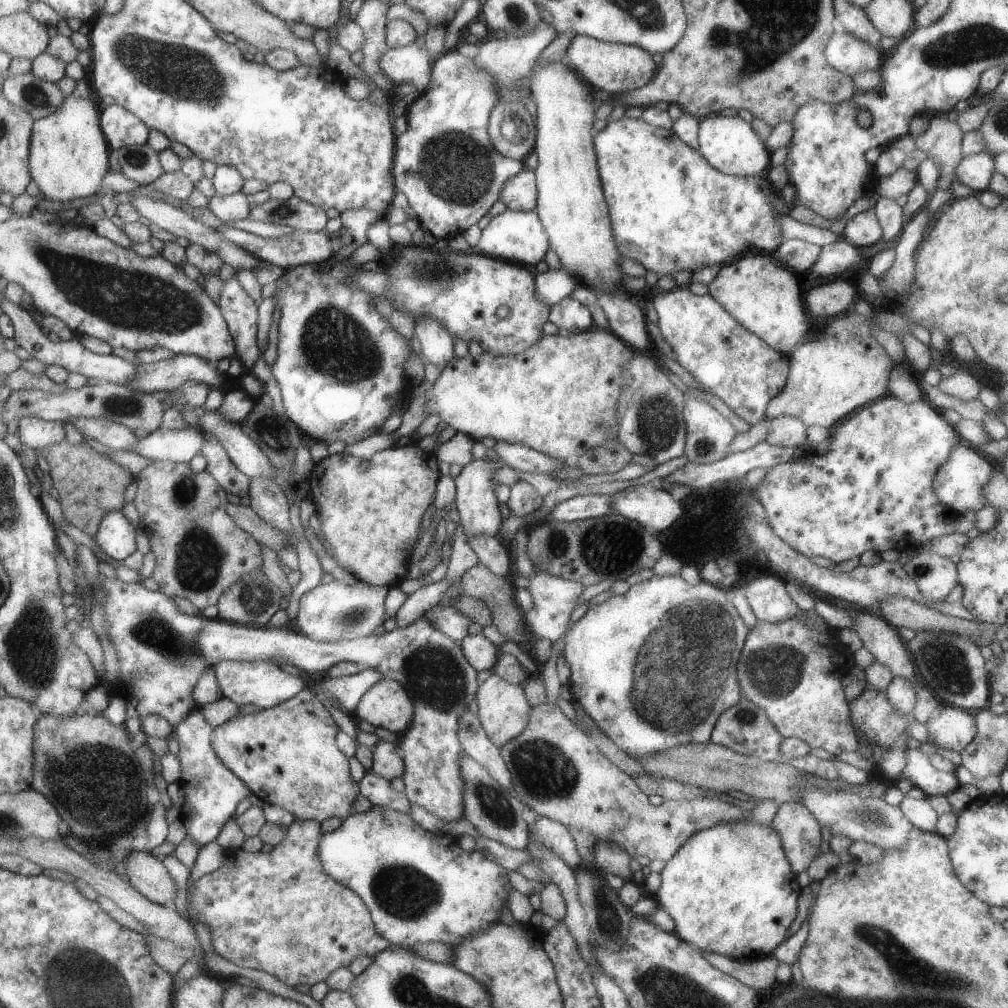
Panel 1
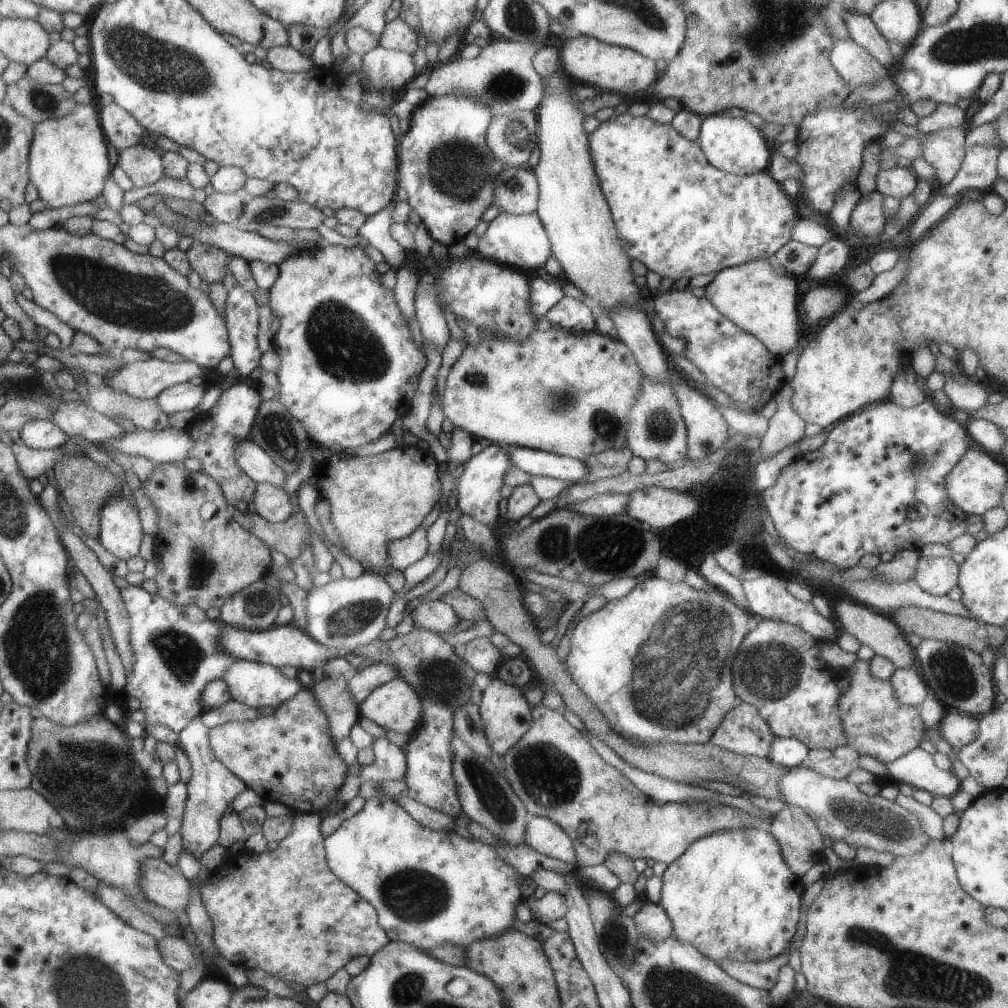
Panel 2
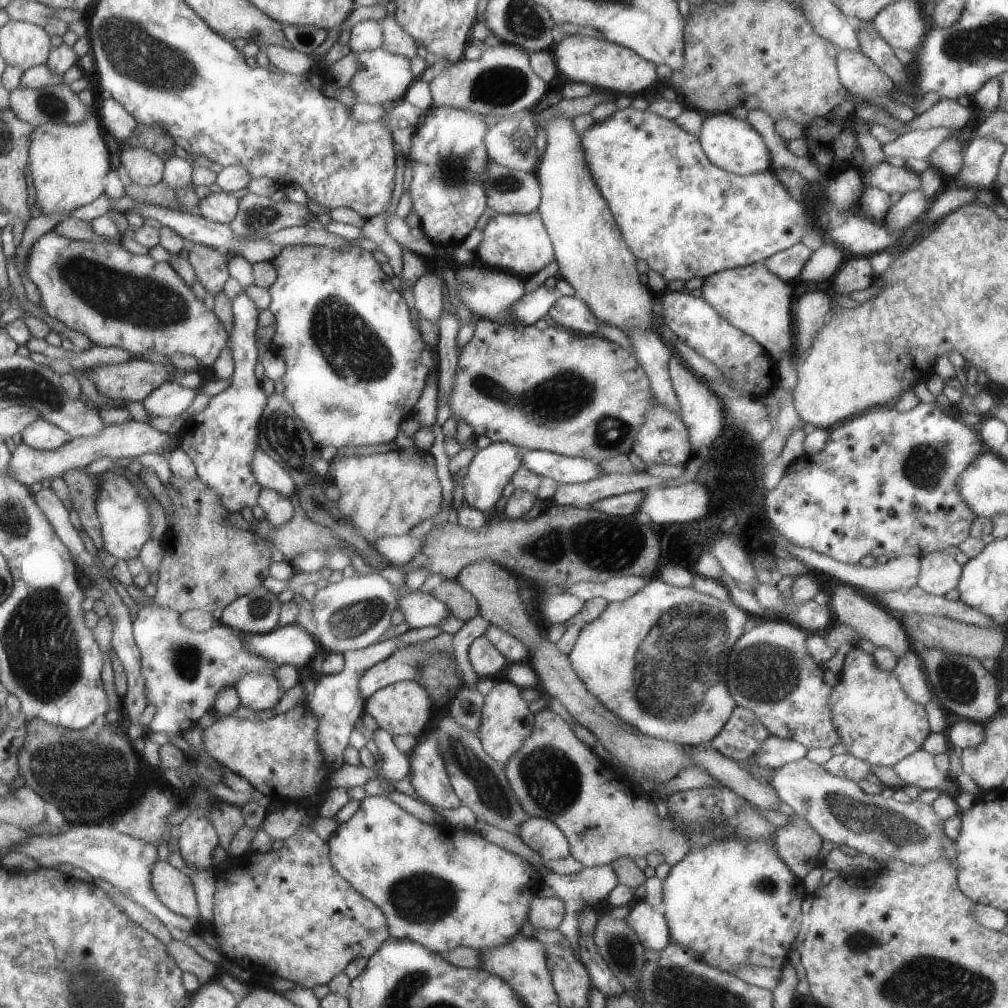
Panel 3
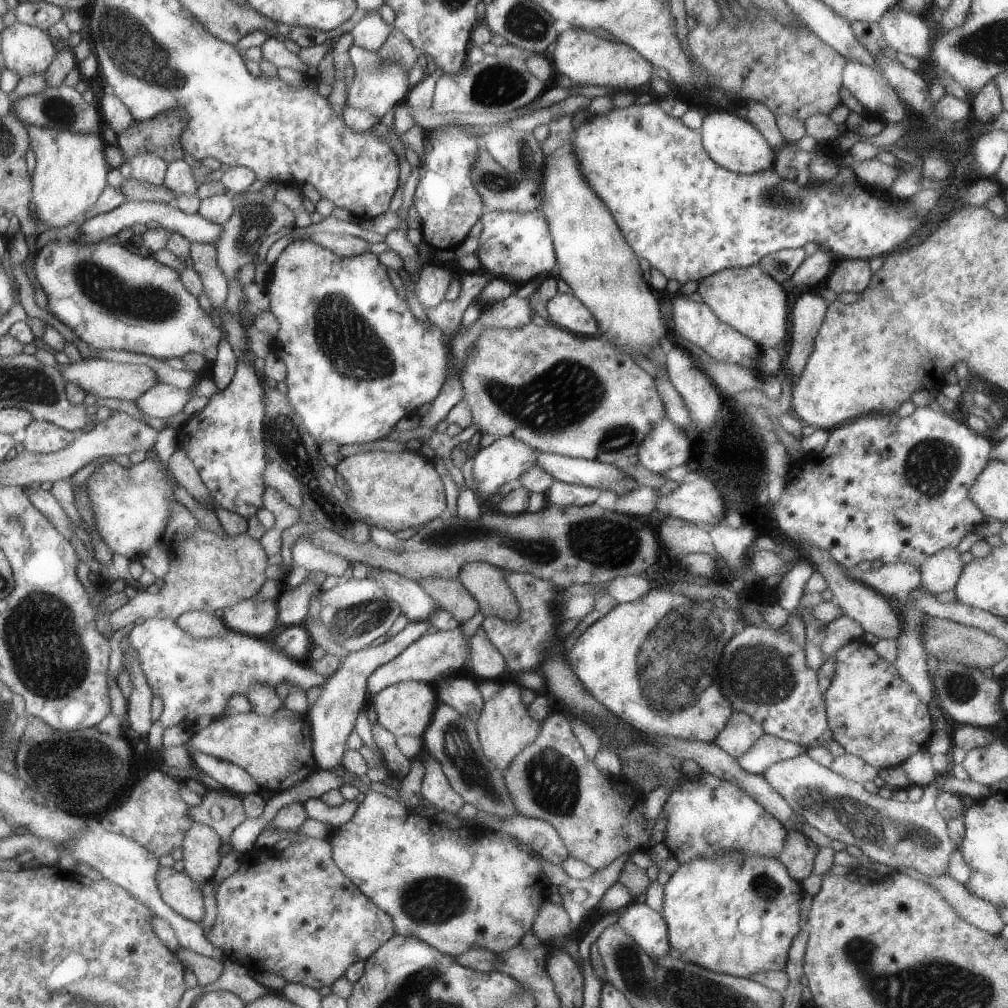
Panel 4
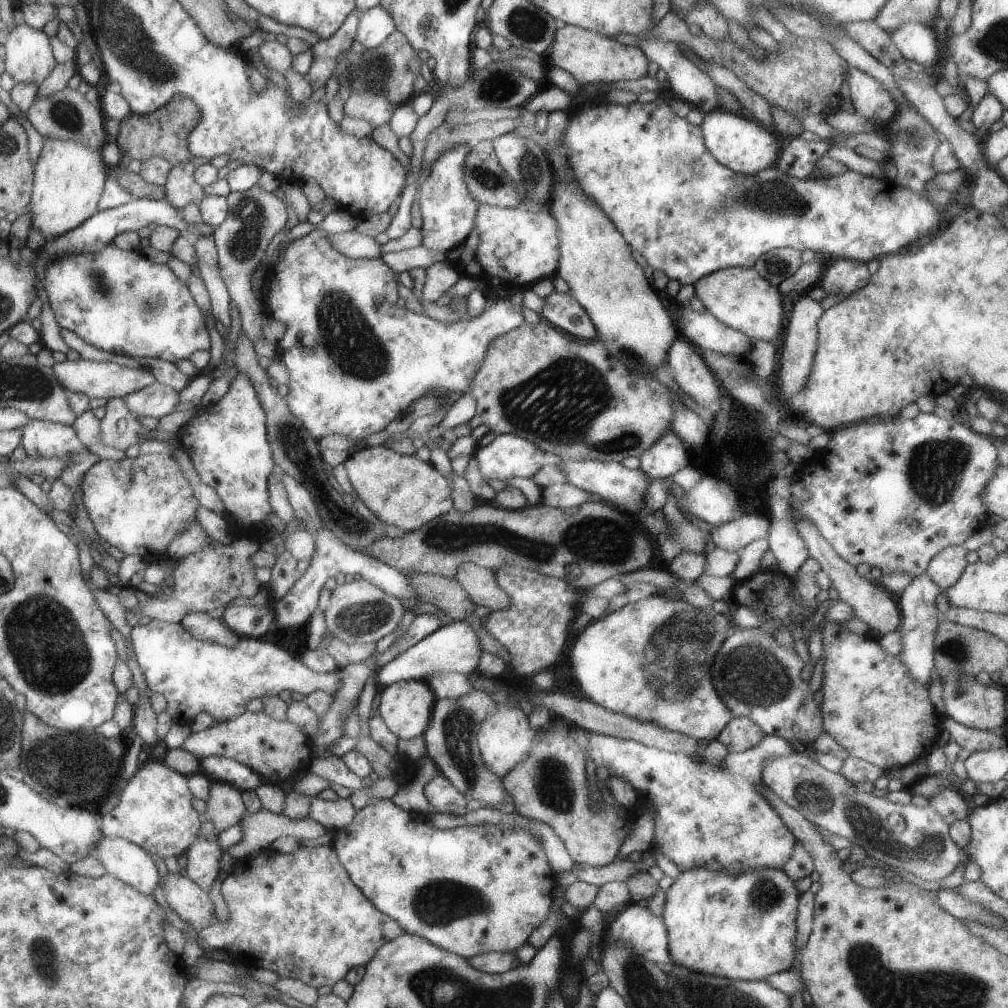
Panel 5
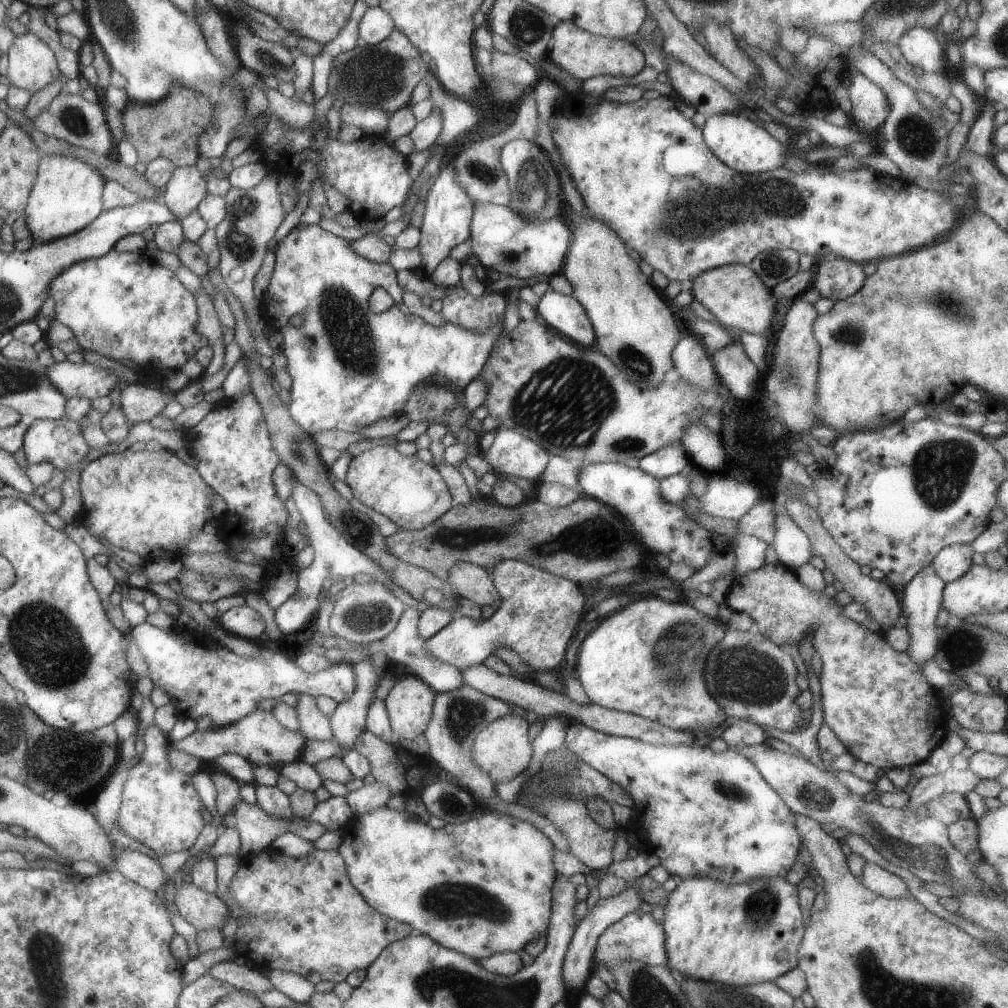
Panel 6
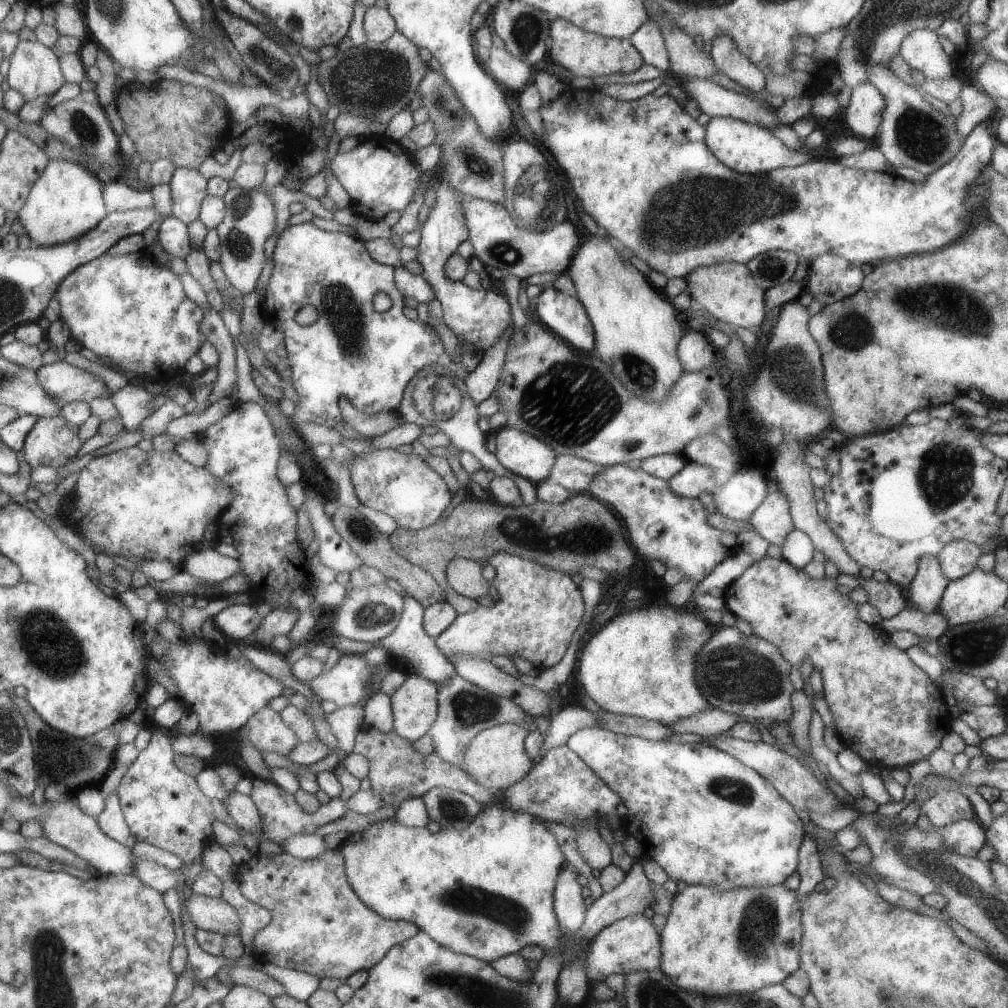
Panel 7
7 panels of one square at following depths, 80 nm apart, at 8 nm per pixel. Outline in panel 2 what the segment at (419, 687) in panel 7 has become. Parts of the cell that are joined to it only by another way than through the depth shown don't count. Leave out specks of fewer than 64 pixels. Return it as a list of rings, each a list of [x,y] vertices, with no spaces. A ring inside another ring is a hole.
[[[401,679],[389,680],[371,690],[358,704],[360,716],[373,720],[385,731],[411,736],[422,719],[422,704],[415,690]]]

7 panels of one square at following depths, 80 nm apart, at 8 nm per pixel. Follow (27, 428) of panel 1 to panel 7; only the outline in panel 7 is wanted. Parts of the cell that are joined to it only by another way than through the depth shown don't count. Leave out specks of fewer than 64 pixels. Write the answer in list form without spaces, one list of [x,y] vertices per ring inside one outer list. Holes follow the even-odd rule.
[[[59,415],[37,418],[24,438],[22,449],[27,464],[31,469],[63,466],[75,458],[83,444],[78,434],[79,427]]]

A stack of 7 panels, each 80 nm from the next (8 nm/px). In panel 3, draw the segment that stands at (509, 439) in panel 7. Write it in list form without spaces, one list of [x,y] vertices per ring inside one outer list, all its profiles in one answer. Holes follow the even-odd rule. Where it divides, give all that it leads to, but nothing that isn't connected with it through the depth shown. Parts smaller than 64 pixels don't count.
[[[508,442],[490,443],[479,449],[467,463],[467,474],[462,478],[463,503],[470,504],[480,510],[485,516],[491,514],[494,504],[501,496],[503,486],[512,479],[515,471],[522,466],[521,449]]]

